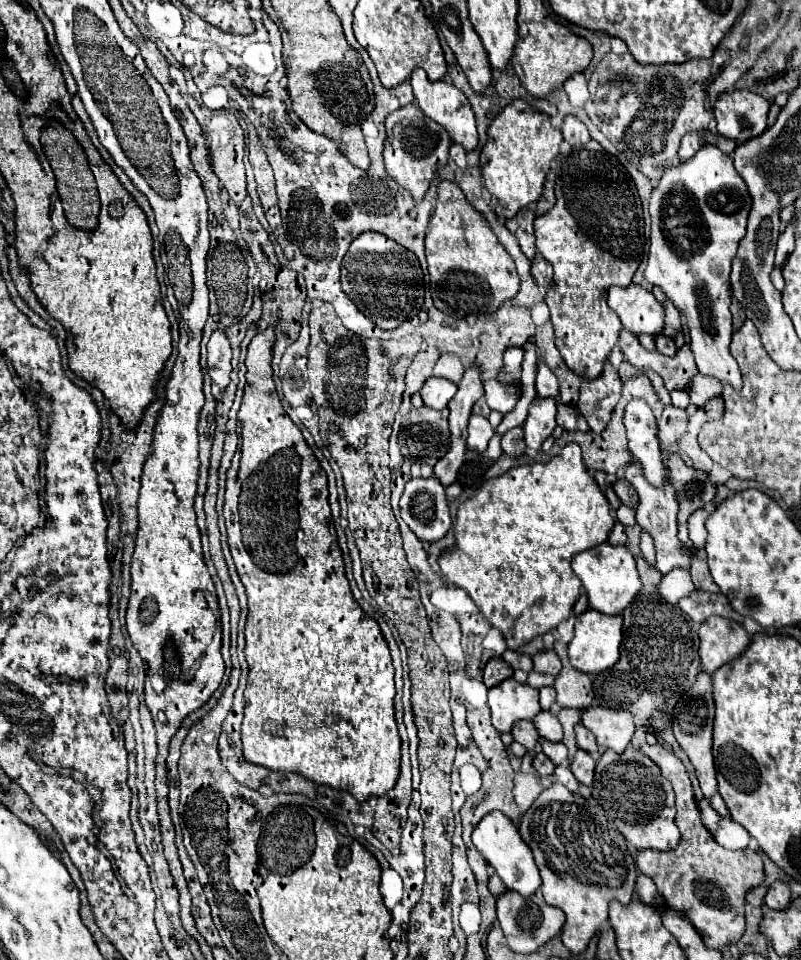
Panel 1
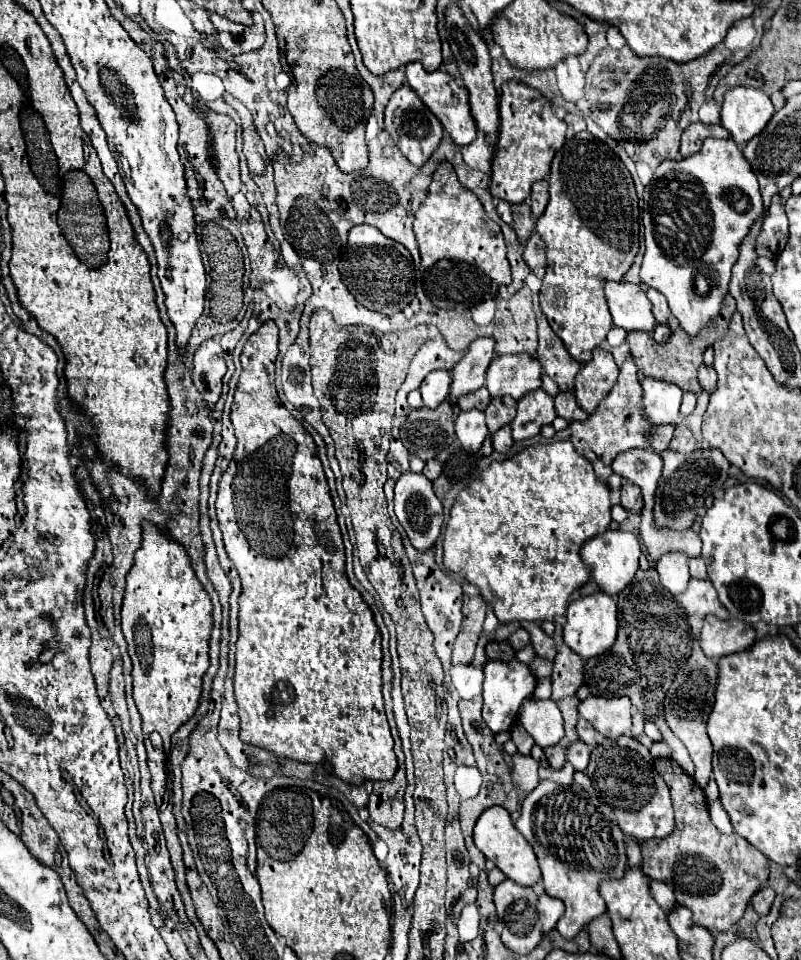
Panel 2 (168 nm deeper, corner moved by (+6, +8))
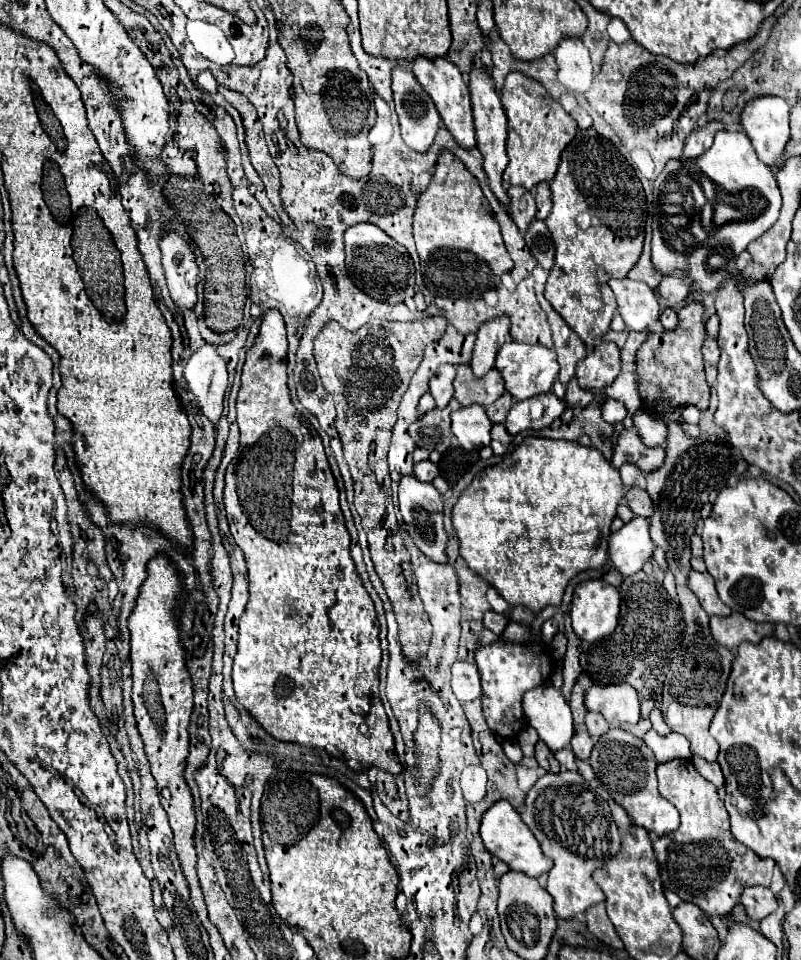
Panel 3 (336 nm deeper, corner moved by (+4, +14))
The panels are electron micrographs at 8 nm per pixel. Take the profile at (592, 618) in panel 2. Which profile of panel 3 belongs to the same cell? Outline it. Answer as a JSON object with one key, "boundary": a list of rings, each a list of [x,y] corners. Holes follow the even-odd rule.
{"boundary":[[[587,579],[575,587],[571,603],[573,631],[583,641],[597,641],[615,631],[621,593],[603,579]]]}

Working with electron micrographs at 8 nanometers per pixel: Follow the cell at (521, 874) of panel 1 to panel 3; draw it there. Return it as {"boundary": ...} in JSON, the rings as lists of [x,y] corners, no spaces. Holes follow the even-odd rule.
{"boundary":[[[497,801],[491,809],[487,809],[487,813],[483,815],[483,821],[481,821],[481,837],[483,837],[487,851],[493,857],[497,857],[499,861],[507,863],[509,869],[523,871],[525,875],[531,875],[531,877],[539,877],[541,873],[547,873],[551,869],[551,859],[547,859],[543,855],[535,835],[521,821],[519,813],[511,807],[509,801]]]}

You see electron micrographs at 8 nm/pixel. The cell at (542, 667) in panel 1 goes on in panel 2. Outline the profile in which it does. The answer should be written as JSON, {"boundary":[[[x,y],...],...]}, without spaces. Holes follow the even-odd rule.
{"boundary":[[[525,623],[523,629],[529,631],[535,655],[541,657],[541,659],[549,659],[551,661],[555,657],[555,643],[553,643],[553,639],[549,635],[545,635],[543,629],[537,623]]]}

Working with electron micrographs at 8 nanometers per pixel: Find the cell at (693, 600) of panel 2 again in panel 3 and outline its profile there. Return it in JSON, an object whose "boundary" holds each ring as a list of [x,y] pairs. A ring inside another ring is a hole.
{"boundary":[[[691,571],[689,587],[697,595],[697,599],[699,599],[701,607],[705,609],[707,615],[729,615],[731,613],[731,609],[727,609],[727,605],[723,605],[723,601],[719,601],[719,597],[715,593],[715,585],[713,585],[709,573]]]}

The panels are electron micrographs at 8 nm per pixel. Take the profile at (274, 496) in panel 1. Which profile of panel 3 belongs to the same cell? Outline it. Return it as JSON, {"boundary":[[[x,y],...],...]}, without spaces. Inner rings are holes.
{"boundary":[[[277,309],[265,311],[255,345],[247,351],[247,359],[245,359],[245,367],[243,367],[243,375],[241,375],[241,389],[237,395],[237,425],[241,429],[241,439],[239,439],[239,451],[237,451],[235,459],[229,463],[227,475],[225,475],[225,509],[227,509],[231,533],[237,541],[237,545],[245,553],[247,569],[249,569],[249,603],[245,607],[241,621],[239,621],[239,647],[237,647],[235,665],[233,665],[235,695],[239,699],[239,703],[257,719],[257,723],[279,741],[293,741],[293,743],[325,749],[333,757],[345,761],[357,773],[365,771],[369,767],[377,767],[377,769],[397,775],[397,773],[401,773],[403,767],[401,767],[399,757],[395,753],[389,721],[387,721],[383,703],[379,699],[381,649],[379,649],[379,637],[377,637],[379,623],[377,623],[375,607],[373,607],[369,593],[365,591],[365,587],[361,583],[355,561],[351,559],[351,551],[349,551],[351,537],[345,527],[345,517],[339,507],[339,489],[337,489],[335,477],[329,469],[321,437],[313,429],[313,425],[291,403],[291,393],[287,387],[287,331],[285,331],[285,321]]]}

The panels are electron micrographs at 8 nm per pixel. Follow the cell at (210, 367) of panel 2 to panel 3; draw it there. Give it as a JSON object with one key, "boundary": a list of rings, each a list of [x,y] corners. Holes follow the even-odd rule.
{"boundary":[[[205,345],[191,355],[185,365],[185,381],[201,413],[217,425],[227,391],[227,365],[213,345]]]}

